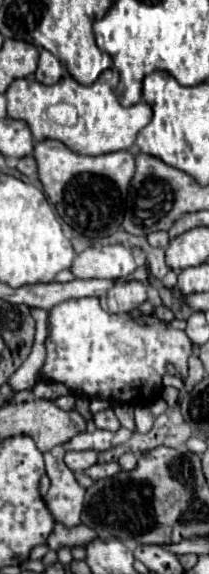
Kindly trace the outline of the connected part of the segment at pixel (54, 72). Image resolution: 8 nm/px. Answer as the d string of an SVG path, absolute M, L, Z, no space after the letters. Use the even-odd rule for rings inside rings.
M41 49L39 65L37 65L37 71L35 71L35 79L41 81L43 85L53 85L64 76L64 72L64 67L61 67L59 59L53 57L49 51Z

